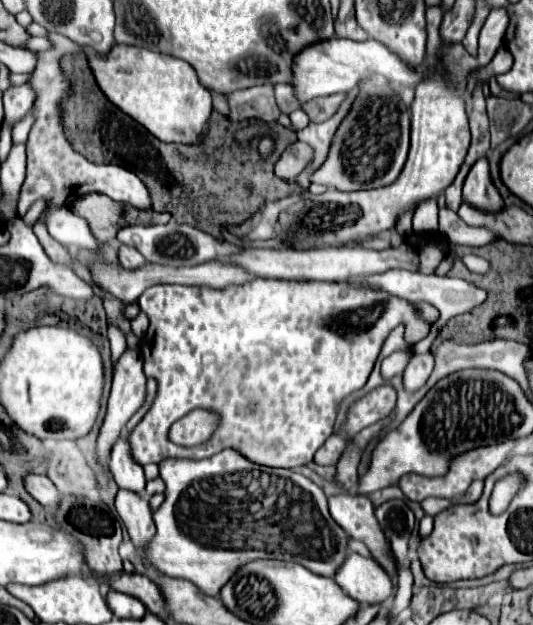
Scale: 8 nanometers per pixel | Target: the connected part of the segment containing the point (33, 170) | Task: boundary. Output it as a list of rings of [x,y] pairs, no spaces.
[[[58,32],[48,34],[48,38],[54,42],[54,48],[40,52],[40,60],[36,64],[32,78],[30,78],[30,84],[36,90],[34,104],[38,106],[38,116],[36,116],[36,122],[30,130],[28,144],[26,144],[28,166],[26,166],[26,180],[20,190],[18,216],[24,216],[36,200],[46,202],[46,206],[44,206],[44,214],[46,214],[48,210],[54,210],[54,208],[70,208],[70,204],[76,198],[92,194],[92,192],[106,194],[116,202],[124,202],[124,204],[130,204],[140,210],[150,210],[152,208],[150,192],[148,192],[148,188],[144,188],[144,184],[140,182],[140,178],[134,172],[128,172],[127,168],[116,164],[96,165],[88,162],[82,154],[76,154],[76,150],[68,142],[68,138],[64,134],[62,112],[64,112],[64,102],[72,94],[72,82],[62,72],[60,58],[64,54],[74,54],[74,52],[84,52],[84,54],[96,54],[96,52],[88,46],[80,46],[80,44],[72,42],[70,38],[66,38]]]

